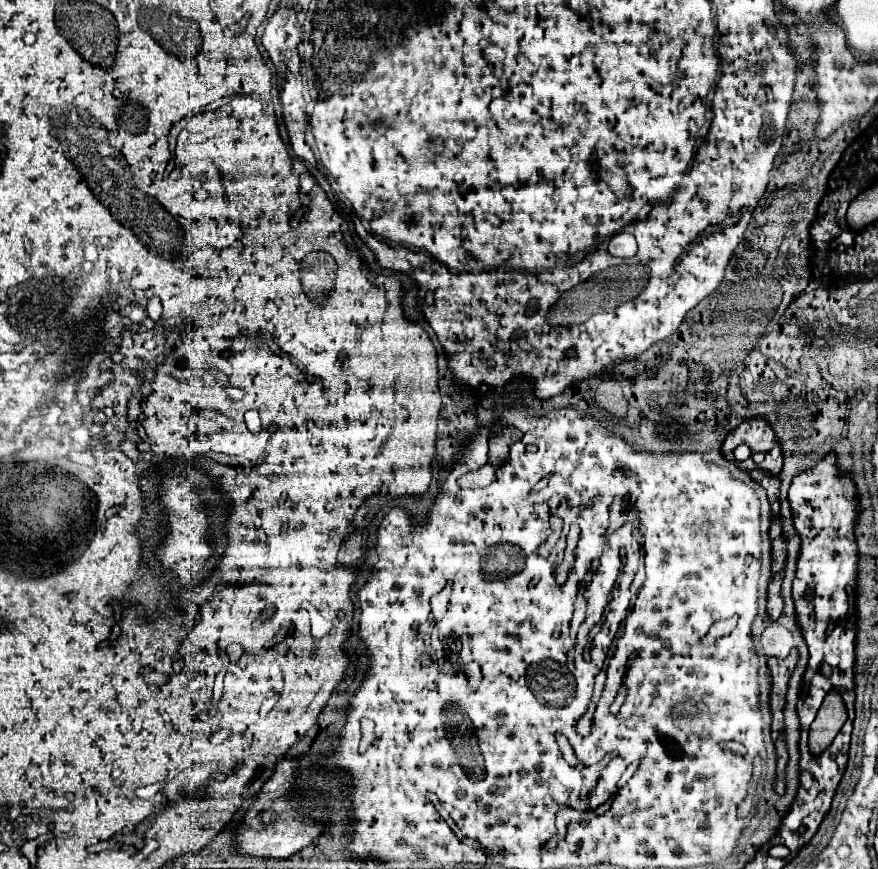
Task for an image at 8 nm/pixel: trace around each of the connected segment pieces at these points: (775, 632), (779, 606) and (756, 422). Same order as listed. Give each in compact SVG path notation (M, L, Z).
M771 623L761 637L761 645L769 657L785 659L793 649L793 633L777 623Z
M781 578L768 585L767 613L773 620L777 620L783 613L784 603L781 597Z
M749 417L745 419L737 429L733 429L725 443L723 443L723 455L727 459L733 457L733 451L735 447L739 445L747 445L751 449L751 457L747 461L741 461L741 469L745 471L753 471L757 467L757 463L753 461L753 455L761 453L765 455L767 453L767 471L771 475L779 475L781 469L783 469L783 451L781 451L781 443L773 431L773 427L765 421L765 417Z

